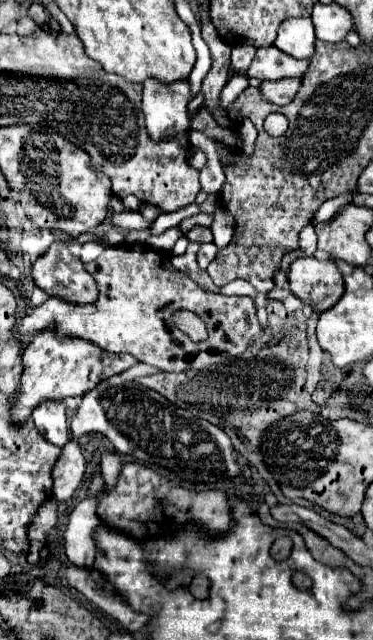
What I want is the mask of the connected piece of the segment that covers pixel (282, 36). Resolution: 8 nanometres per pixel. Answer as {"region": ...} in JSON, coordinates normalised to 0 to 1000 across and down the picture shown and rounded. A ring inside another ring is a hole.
{"region":[[[772,28],[751,38],[735,72],[788,91],[831,91],[842,84],[847,53],[831,28]]]}

